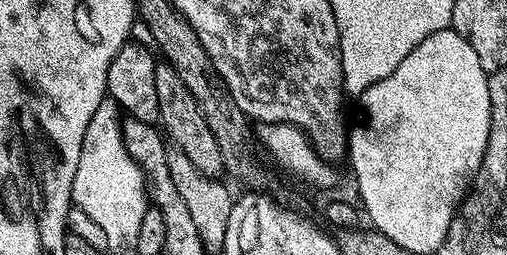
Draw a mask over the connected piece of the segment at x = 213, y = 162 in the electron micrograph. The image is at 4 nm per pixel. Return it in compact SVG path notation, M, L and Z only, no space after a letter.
M159 63L156 64L155 70L157 71L157 107L162 132L170 139L174 148L185 151L185 155L193 162L193 167L197 167L197 171L216 179L222 178L225 170L221 147L217 147L217 138L213 136L209 123L205 123L205 115L201 115L201 107L197 99L193 99L193 91L185 87L181 75L177 75L177 71L171 65Z

